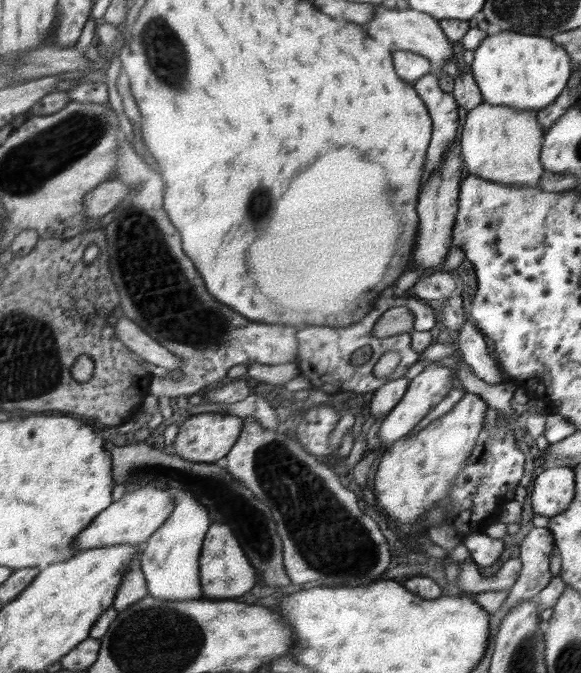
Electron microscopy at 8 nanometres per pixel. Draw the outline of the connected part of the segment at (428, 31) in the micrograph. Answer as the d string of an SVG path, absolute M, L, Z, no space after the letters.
M384 5L375 6L376 16L372 22L368 22L368 34L386 45L391 51L410 51L420 56L429 58L431 62L432 74L440 76L443 66L448 61L452 61L453 50L452 42L447 40L444 31L440 28L437 18L430 14L414 9L388 10Z

